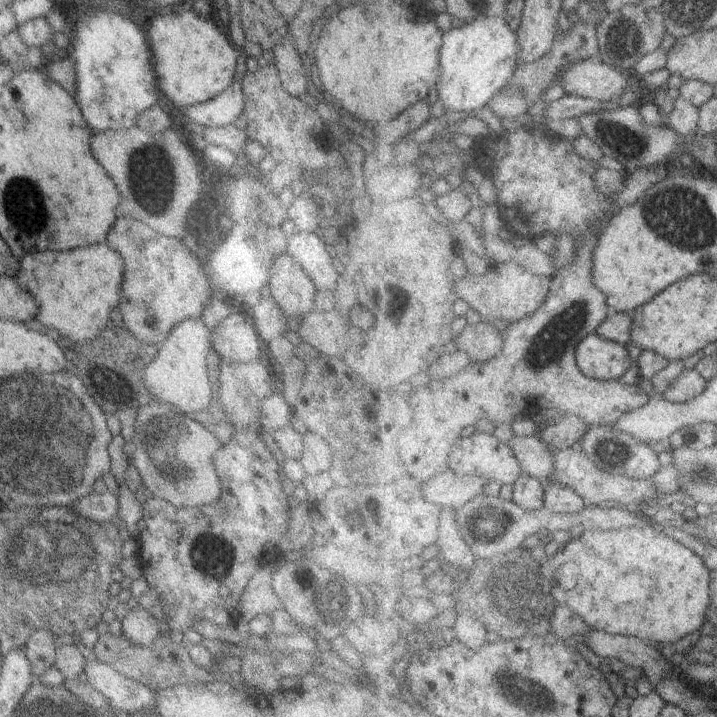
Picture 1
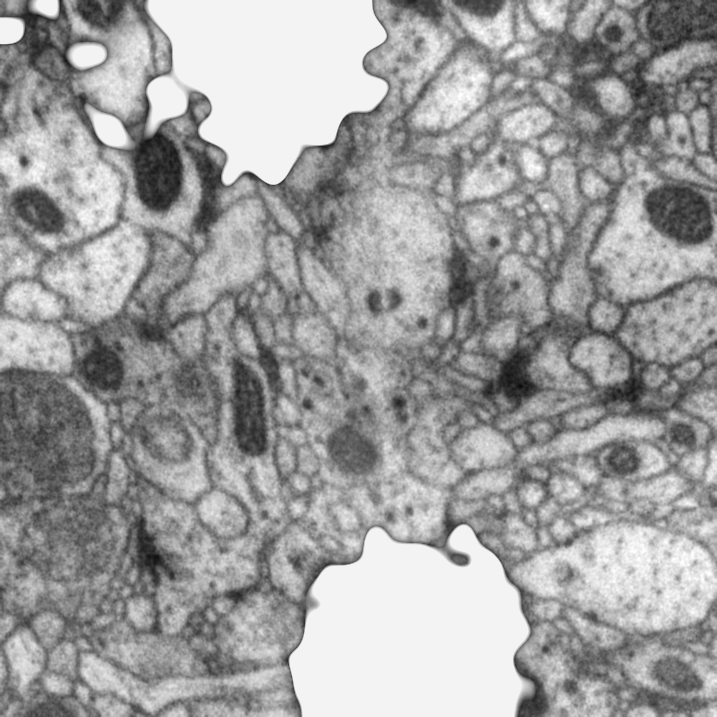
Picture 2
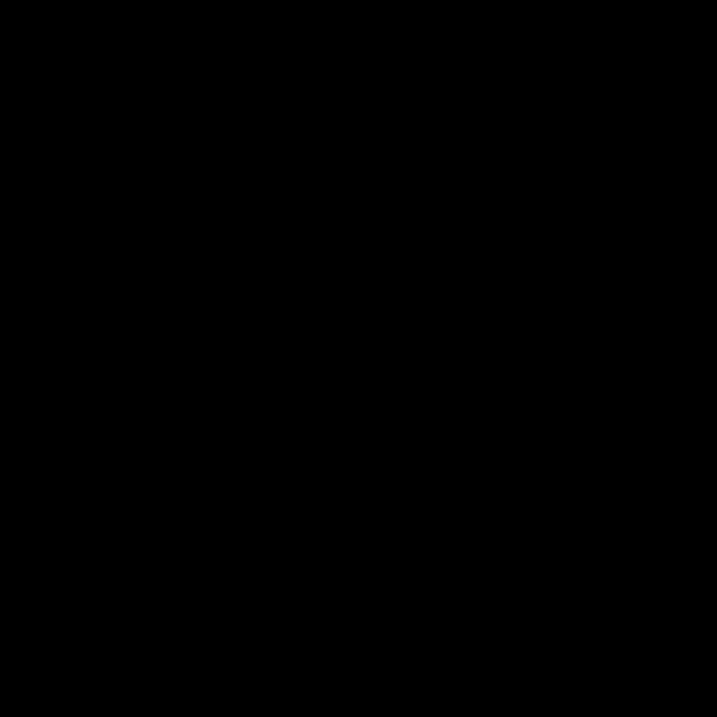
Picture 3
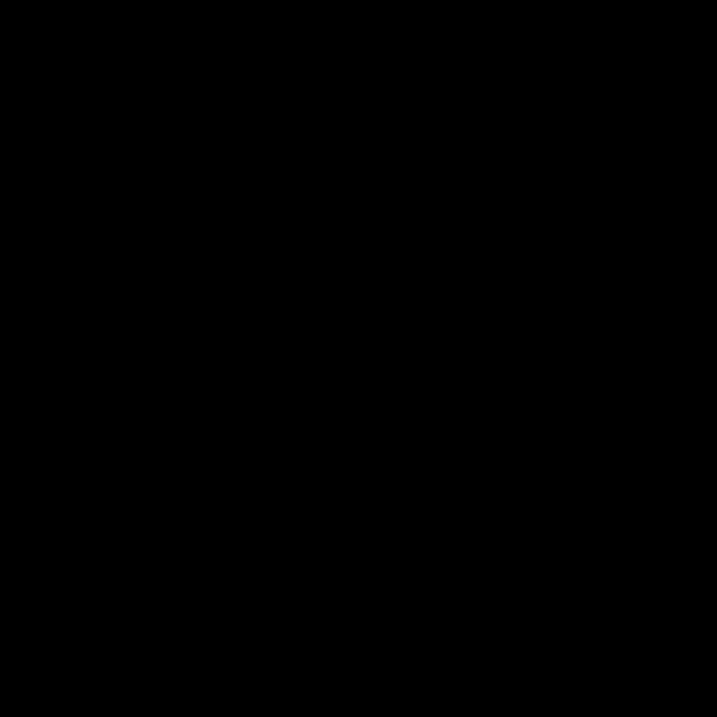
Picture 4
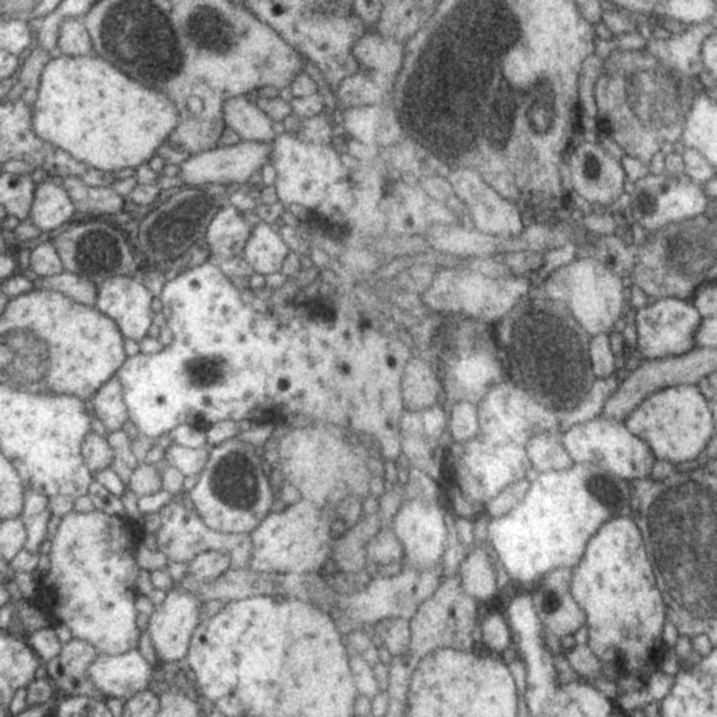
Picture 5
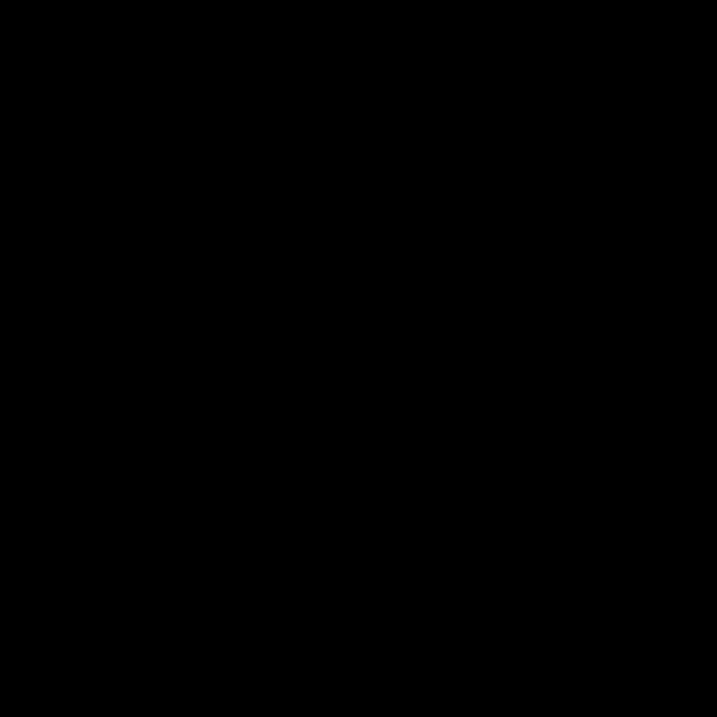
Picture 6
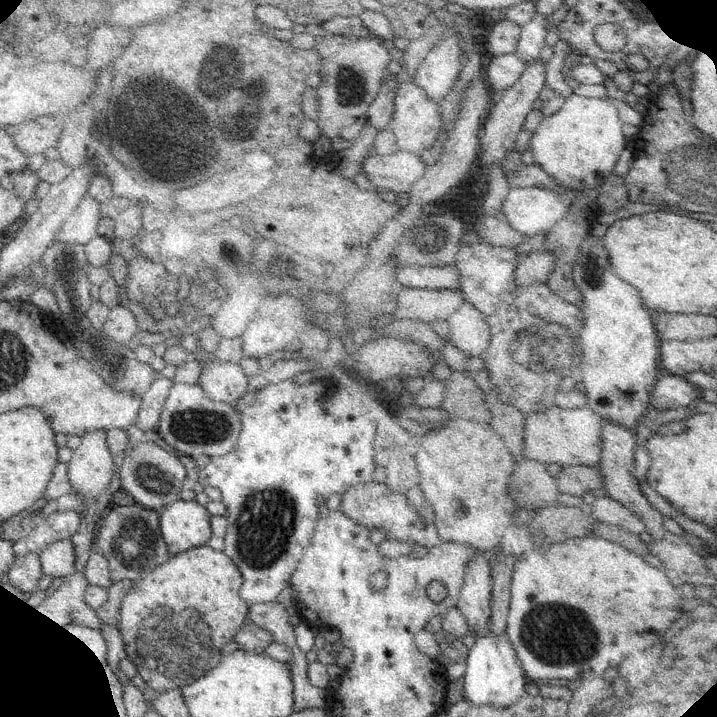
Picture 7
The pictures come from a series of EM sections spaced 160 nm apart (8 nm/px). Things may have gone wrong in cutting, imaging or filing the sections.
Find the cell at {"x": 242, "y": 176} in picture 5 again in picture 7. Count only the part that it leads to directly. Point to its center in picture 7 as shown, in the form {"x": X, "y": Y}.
{"x": 90, "y": 466}

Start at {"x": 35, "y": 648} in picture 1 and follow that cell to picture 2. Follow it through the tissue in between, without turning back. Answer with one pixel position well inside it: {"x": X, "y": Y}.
{"x": 48, "y": 626}

